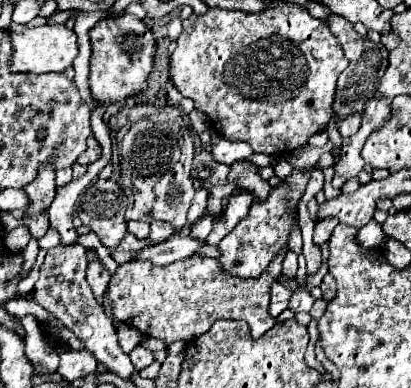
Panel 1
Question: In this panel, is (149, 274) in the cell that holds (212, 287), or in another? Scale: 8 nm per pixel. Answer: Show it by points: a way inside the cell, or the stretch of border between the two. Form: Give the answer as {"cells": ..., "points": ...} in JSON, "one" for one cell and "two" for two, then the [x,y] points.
{"cells":"one","points":[[195,291],[177,288]]}

